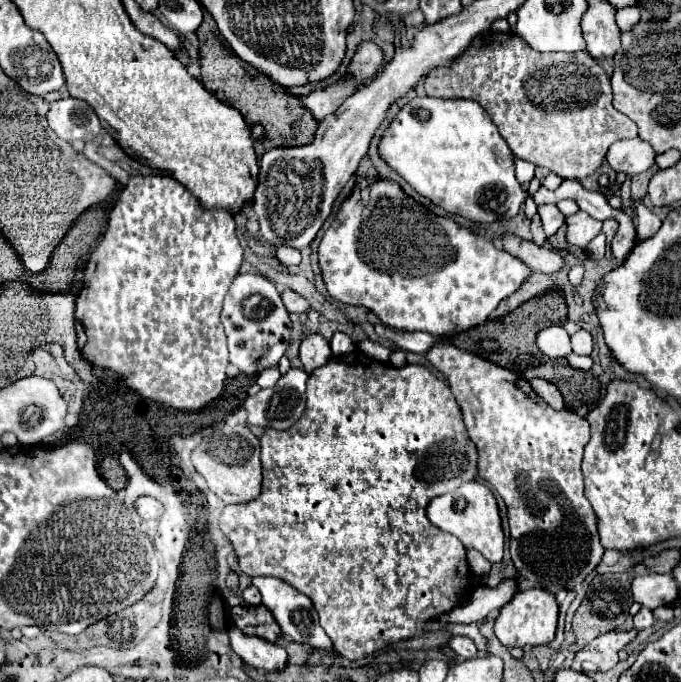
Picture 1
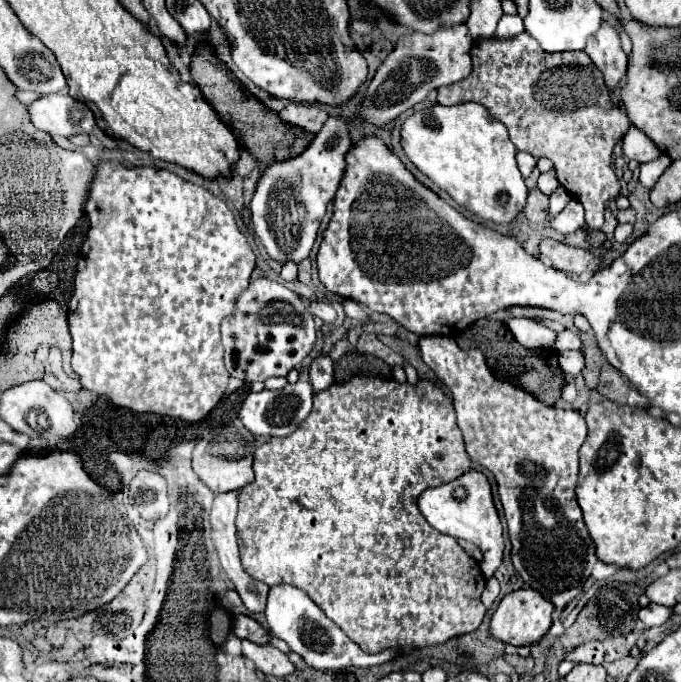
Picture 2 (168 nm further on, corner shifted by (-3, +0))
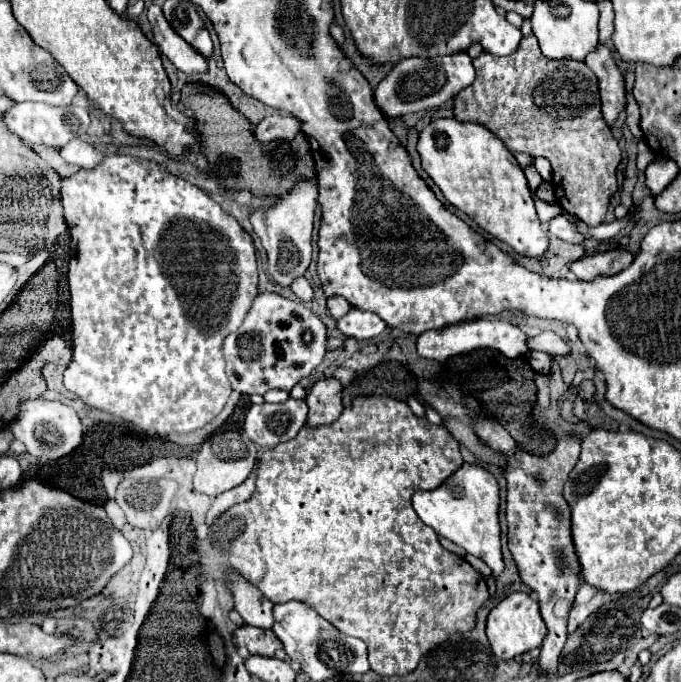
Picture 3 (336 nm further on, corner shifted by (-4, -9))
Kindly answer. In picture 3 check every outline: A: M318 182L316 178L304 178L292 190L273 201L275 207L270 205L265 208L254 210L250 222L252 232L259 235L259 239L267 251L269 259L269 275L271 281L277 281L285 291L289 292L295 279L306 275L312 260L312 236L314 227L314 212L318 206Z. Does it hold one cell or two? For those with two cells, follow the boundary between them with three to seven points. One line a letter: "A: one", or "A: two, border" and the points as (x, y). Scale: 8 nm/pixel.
A: one

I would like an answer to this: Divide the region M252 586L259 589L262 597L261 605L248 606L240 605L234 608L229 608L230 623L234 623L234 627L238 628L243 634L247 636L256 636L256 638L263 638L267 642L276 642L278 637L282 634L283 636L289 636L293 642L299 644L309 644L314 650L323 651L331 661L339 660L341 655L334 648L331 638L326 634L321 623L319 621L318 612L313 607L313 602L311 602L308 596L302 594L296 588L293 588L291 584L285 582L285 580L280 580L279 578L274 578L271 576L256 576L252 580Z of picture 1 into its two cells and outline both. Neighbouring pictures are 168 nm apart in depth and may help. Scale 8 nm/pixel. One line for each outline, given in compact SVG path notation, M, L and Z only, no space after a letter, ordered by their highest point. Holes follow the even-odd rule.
M256 576L252 580L252 586L259 589L262 597L261 605L273 614L273 618L275 618L275 622L281 629L283 636L289 636L293 642L299 644L309 644L314 650L323 651L331 661L341 658L339 652L334 648L331 638L321 627L318 612L308 596L293 588L285 580L271 576Z
M263 605L229 608L229 617L230 623L234 623L234 627L247 636L256 636L275 643L282 634L273 614L264 609Z

